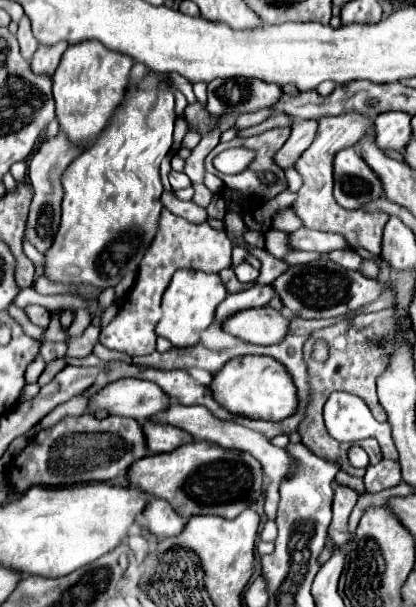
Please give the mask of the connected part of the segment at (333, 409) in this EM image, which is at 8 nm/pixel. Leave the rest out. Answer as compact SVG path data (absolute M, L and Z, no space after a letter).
M346 392L330 394L324 406L324 422L328 434L338 442L358 442L362 438L376 438L384 458L396 460L396 448L390 434L390 424L376 422L364 402Z

